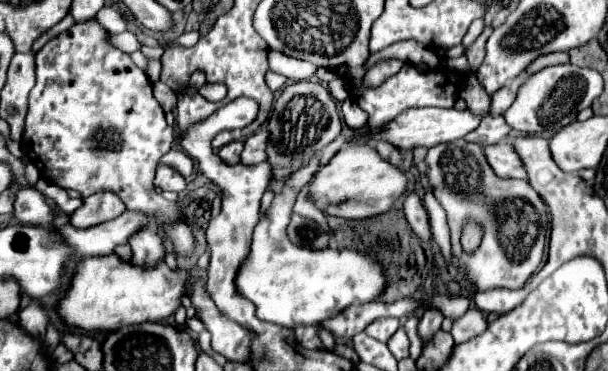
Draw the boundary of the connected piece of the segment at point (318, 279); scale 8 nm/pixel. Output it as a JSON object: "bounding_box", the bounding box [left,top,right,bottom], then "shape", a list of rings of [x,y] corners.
{"bounding_box":[235,158,387,328],"shape":[[[313,158],[313,162],[307,162],[305,166],[301,166],[301,170],[297,170],[297,174],[293,174],[293,178],[289,178],[289,182],[285,182],[285,190],[281,190],[273,198],[271,206],[265,210],[263,218],[255,226],[251,252],[249,252],[247,260],[241,264],[241,272],[235,278],[237,292],[255,304],[257,318],[263,322],[279,324],[285,328],[295,328],[299,324],[315,324],[315,322],[333,318],[335,314],[339,314],[343,308],[347,308],[351,304],[371,302],[385,290],[387,280],[383,276],[383,268],[369,254],[361,254],[357,250],[333,250],[333,248],[305,250],[305,248],[293,246],[293,242],[289,242],[285,230],[287,230],[287,222],[293,214],[295,198],[301,192],[301,188],[313,178],[313,174],[317,170],[319,170],[319,158]]]}

